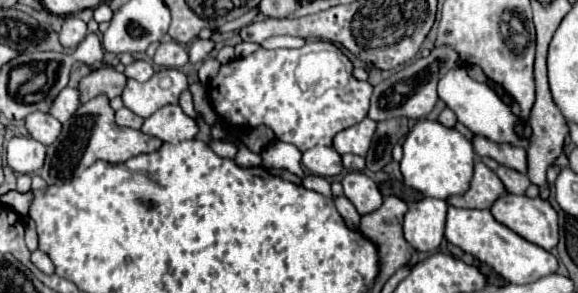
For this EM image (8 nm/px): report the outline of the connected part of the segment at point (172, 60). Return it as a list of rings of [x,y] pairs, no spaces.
[[[164,41],[156,49],[156,55],[152,59],[158,67],[182,67],[188,63],[186,49],[176,41]]]

